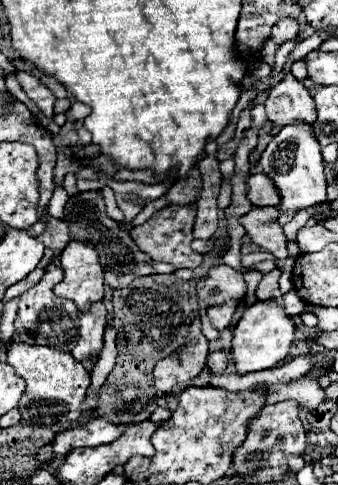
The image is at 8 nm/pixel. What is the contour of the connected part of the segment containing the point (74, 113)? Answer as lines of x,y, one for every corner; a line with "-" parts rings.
74,102
71,104
70,108
66,111
65,115
67,118
74,119
84,119
88,114
90,114
91,110
89,106
82,104
80,102

